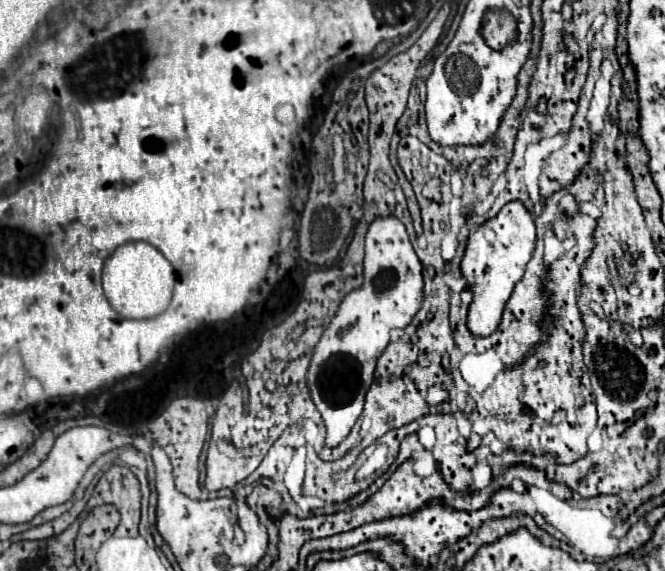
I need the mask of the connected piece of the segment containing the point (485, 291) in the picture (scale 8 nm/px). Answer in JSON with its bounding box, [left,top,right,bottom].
[461,201,535,335]

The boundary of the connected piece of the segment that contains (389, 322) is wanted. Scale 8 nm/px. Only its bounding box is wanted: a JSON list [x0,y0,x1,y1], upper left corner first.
[307,215,423,449]

